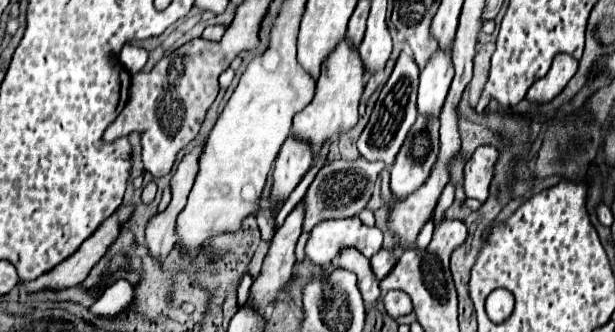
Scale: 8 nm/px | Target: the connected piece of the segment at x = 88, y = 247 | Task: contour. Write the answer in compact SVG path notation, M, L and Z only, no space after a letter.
M120 207L112 217L108 217L96 229L94 235L90 235L80 245L80 249L74 255L64 259L64 263L56 265L52 271L44 273L42 277L38 277L30 283L24 283L24 287L28 291L38 291L44 287L64 289L64 287L72 287L72 285L82 283L88 277L90 269L104 257L108 247L114 243L114 239L118 237L120 225L130 217L130 213L132 213L132 207Z

